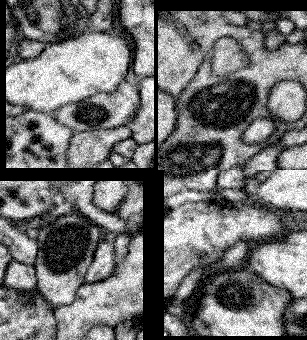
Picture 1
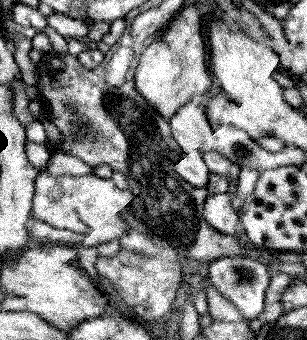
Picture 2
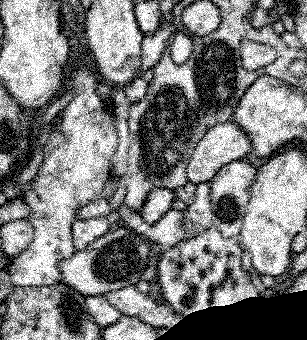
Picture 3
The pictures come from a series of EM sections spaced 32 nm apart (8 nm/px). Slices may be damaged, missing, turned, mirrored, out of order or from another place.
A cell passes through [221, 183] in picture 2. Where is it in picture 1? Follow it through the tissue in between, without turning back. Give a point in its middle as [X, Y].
[126, 148]

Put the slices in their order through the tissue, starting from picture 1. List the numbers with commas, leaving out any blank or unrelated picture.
1, 3, 2

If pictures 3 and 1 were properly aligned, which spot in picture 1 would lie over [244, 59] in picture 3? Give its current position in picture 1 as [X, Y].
[228, 70]

